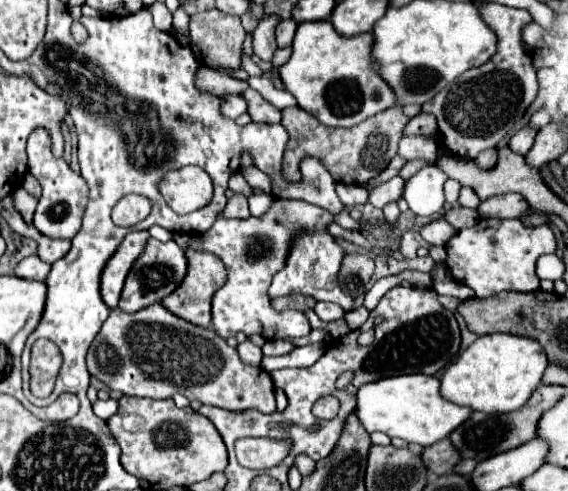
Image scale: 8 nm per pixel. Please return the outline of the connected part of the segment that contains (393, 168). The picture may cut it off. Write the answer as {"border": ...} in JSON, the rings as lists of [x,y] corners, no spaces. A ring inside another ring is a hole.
{"border":[[[396,156],[396,158],[394,158],[394,160],[390,162],[390,164],[388,164],[388,168],[386,168],[386,170],[384,170],[384,172],[382,172],[382,174],[380,174],[378,178],[374,178],[374,180],[370,180],[370,182],[368,182],[368,184],[366,184],[364,188],[366,188],[368,192],[370,192],[370,190],[372,190],[372,188],[376,188],[378,184],[382,184],[382,182],[388,182],[390,178],[394,178],[394,176],[398,176],[398,172],[400,172],[400,168],[402,168],[404,164],[406,164],[406,160],[402,160],[400,156]]]}

